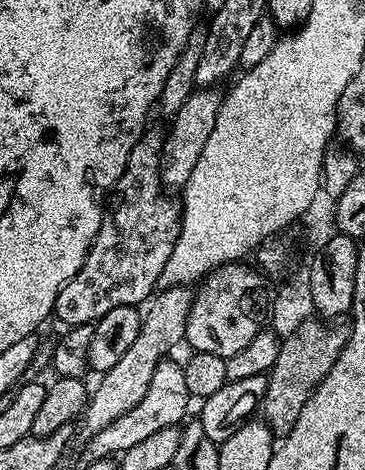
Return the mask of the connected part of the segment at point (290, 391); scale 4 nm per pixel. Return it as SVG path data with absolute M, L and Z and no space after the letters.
M313 317L306 320L292 335L283 336L278 349L278 361L268 372L268 388L264 394L262 415L277 436L288 434L296 424L306 401L316 391L316 386L330 373L334 361L338 361L340 348L348 342L349 324L344 321L321 321Z

